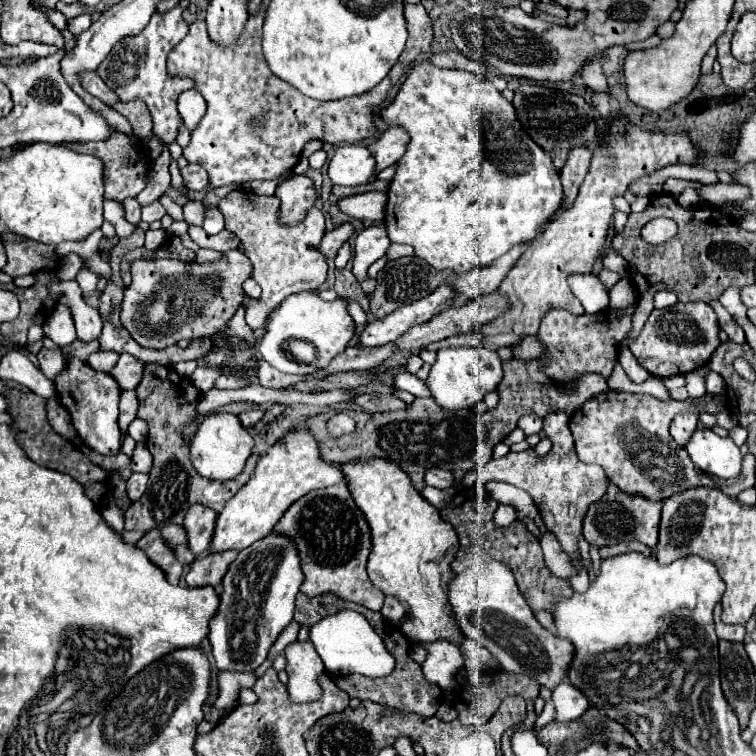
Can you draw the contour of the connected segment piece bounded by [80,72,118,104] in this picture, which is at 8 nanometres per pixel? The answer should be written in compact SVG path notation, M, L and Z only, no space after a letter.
M84 72L84 76L80 76L80 84L82 84L82 88L84 88L86 92L90 92L90 94L96 96L96 98L100 98L104 104L114 104L114 102L118 102L118 100L116 100L116 94L102 82L102 78L100 78L98 74L86 74L86 72Z

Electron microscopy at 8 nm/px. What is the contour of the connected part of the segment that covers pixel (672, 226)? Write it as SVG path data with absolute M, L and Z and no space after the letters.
M667 218L651 220L641 229L642 238L652 245L658 245L669 241L677 233L677 225Z

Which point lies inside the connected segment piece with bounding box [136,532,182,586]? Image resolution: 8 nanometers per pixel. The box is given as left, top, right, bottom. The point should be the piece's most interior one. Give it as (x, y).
(151, 543)

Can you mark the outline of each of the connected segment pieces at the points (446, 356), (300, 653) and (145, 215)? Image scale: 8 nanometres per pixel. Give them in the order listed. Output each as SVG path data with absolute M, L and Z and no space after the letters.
M460 346L438 350L438 358L432 364L426 384L436 404L440 404L440 408L456 412L464 408L474 408L486 396L486 392L496 390L500 380L502 380L502 360L498 358L496 352L486 348Z
M292 642L284 650L286 656L286 672L290 676L288 680L288 692L294 702L312 702L320 698L320 686L314 682L322 672L324 664L316 650L312 648L312 642Z
M154 201L151 204L142 207L141 218L142 221L151 224L154 221L161 220L165 214L166 211L160 202Z

